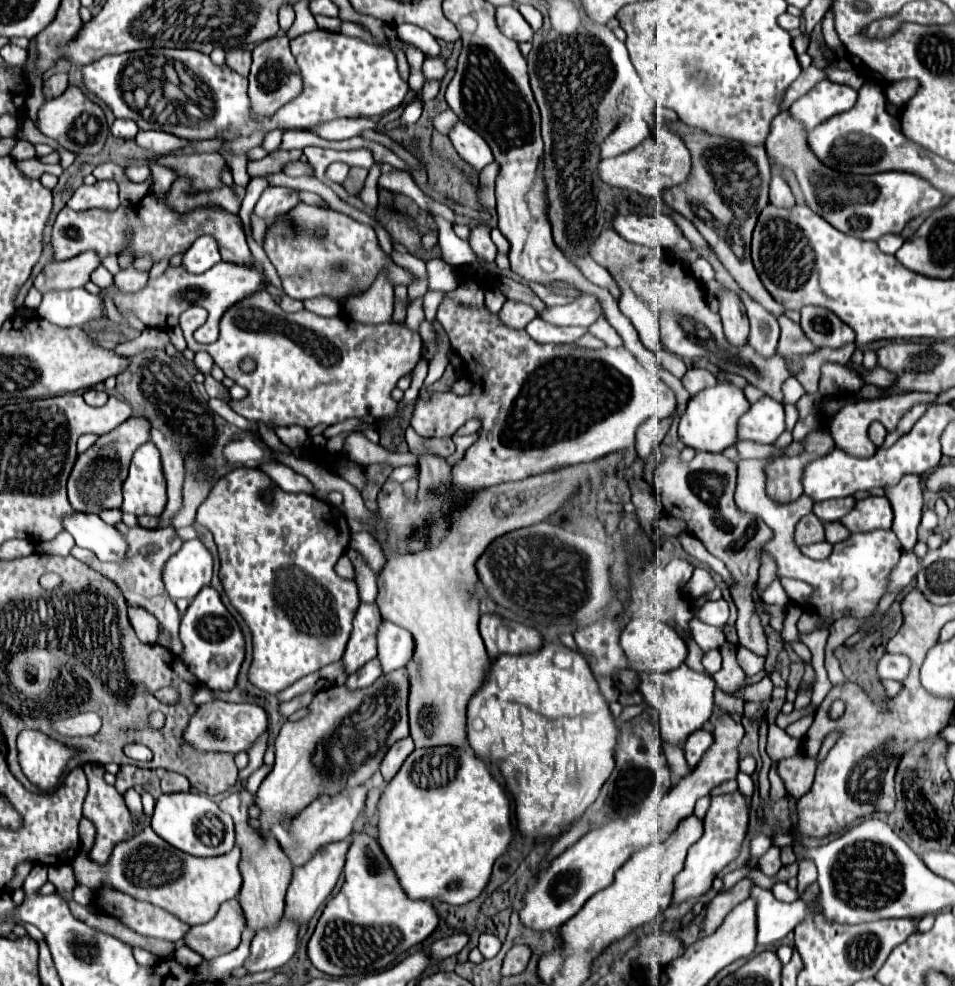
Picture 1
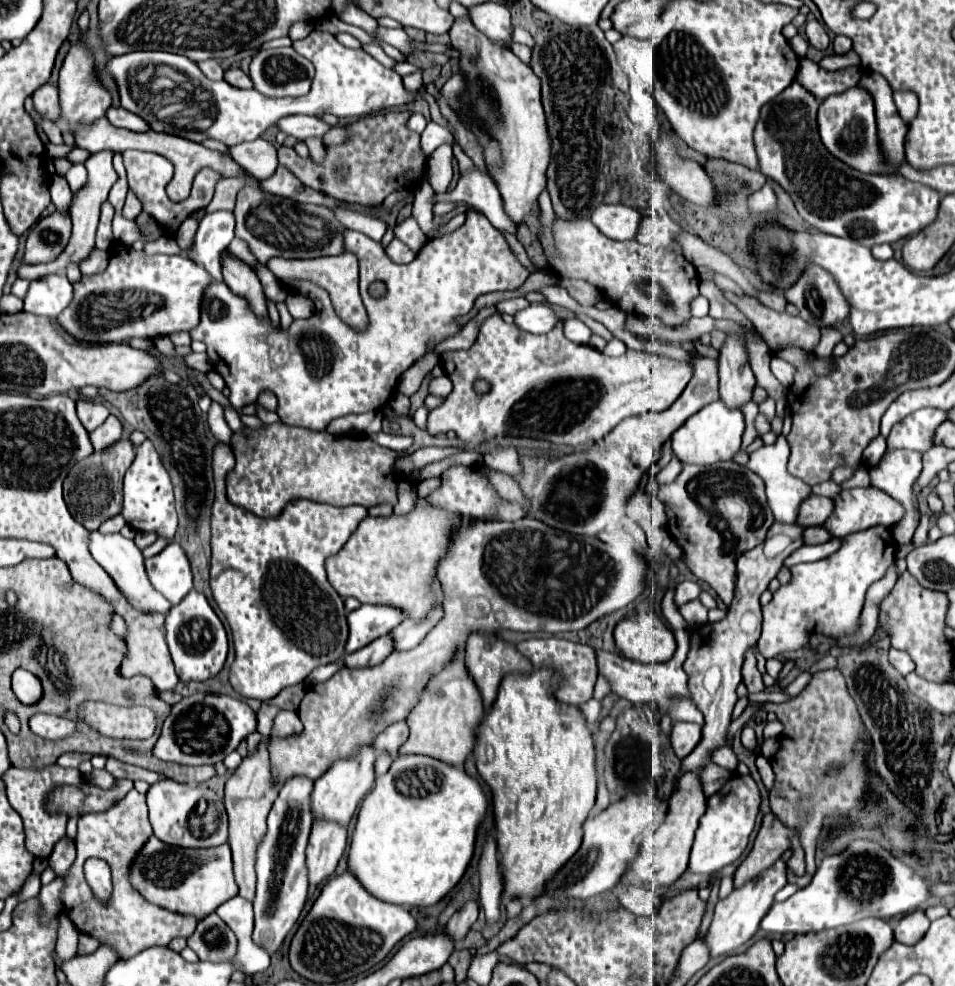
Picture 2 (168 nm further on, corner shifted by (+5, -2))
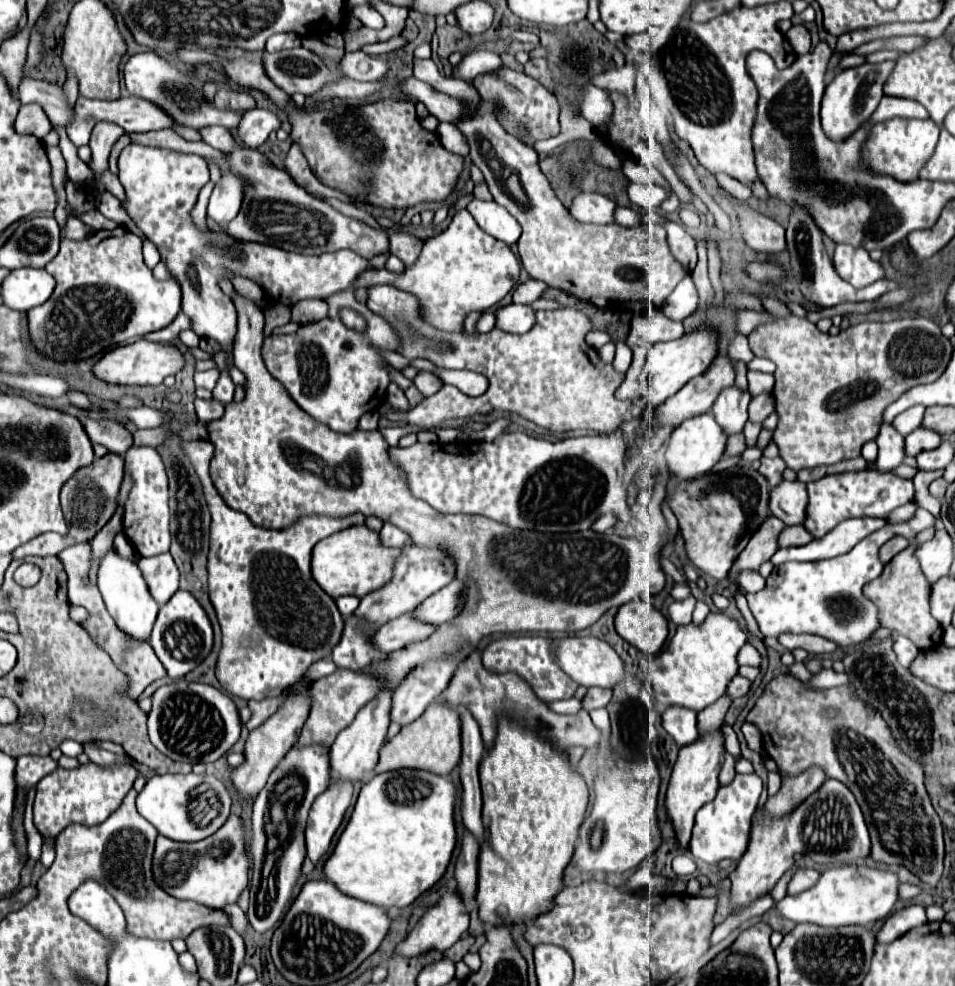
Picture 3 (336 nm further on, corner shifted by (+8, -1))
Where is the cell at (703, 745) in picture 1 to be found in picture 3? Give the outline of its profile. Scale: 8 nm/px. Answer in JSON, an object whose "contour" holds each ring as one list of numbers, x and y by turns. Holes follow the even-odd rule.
{"contour":[[668,707,662,713,662,727,668,731,678,747,686,747,700,737,696,727,696,711,692,709]]}

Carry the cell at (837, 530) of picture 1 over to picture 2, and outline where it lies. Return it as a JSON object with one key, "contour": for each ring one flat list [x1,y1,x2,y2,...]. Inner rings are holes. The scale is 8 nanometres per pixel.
{"contour":[[811,526,803,530,803,544,823,544,831,538,831,534,823,526]]}

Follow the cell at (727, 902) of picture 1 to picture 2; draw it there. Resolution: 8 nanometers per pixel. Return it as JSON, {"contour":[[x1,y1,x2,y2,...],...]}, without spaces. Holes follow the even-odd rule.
{"contour":[[773,812,765,814,749,856,741,862,741,866,733,876,735,888,755,878,761,870,769,868,777,858,781,858,781,854,791,846,793,836,799,836,799,832,787,828]]}

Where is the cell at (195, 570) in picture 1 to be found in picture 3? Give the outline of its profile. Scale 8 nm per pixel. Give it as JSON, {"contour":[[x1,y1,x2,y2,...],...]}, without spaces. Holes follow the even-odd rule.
{"contour":[[162,553,156,557,140,557,138,567,148,583,152,597,160,605,168,603,170,597,178,591,178,583,180,583,180,571,178,571,172,555]]}

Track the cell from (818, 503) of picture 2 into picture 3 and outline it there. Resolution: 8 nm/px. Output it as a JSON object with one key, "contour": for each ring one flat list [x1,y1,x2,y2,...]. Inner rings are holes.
{"contour":[[782,481,770,493,770,511,786,525,800,525,806,519,808,491,806,483]]}

